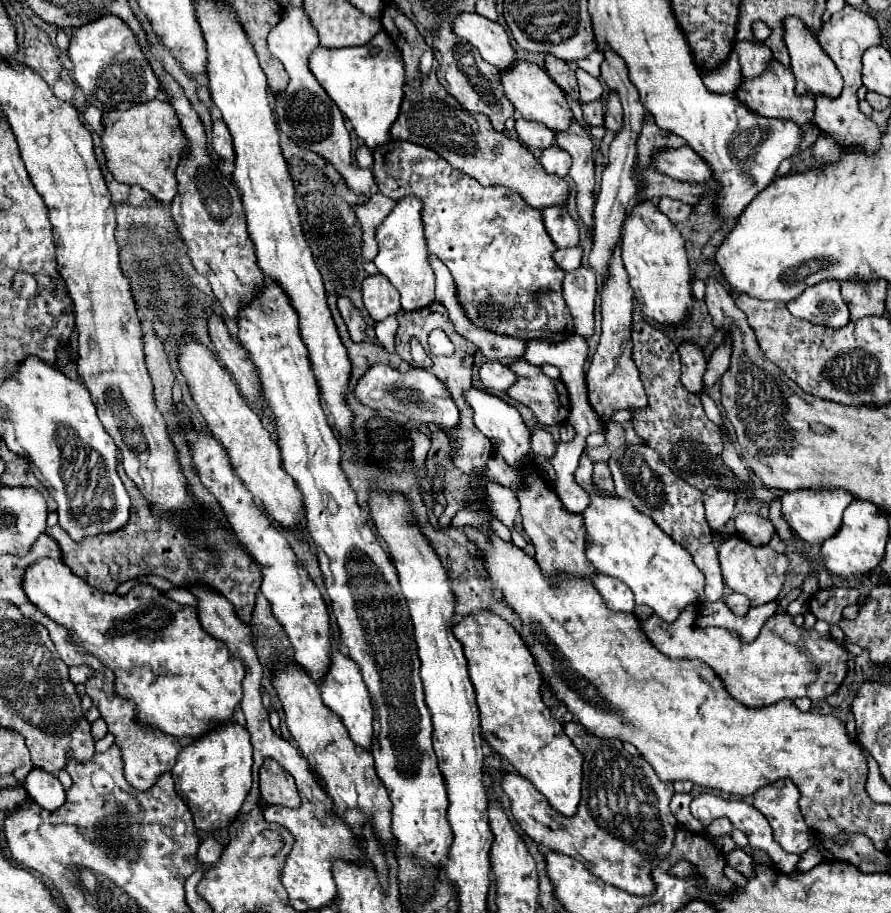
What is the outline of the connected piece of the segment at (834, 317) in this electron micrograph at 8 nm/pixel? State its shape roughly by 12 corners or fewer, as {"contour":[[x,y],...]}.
{"contour":[[840,283],[806,287],[788,311],[816,325],[844,327],[850,311]]}

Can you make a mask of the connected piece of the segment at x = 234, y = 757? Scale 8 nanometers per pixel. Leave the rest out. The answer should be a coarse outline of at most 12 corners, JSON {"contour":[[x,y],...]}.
{"contour":[[228,721],[180,751],[172,777],[200,831],[252,787],[248,729]]}

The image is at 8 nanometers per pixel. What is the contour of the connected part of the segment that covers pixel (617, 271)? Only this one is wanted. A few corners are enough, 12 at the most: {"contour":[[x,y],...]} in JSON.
{"contour":[[620,245],[602,289],[602,335],[586,373],[604,423],[646,405],[632,361],[634,291]]}

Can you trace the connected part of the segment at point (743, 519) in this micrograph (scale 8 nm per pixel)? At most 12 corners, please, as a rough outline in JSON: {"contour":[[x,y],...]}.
{"contour":[[755,513],[734,519],[736,535],[754,547],[767,545],[774,528]]}

